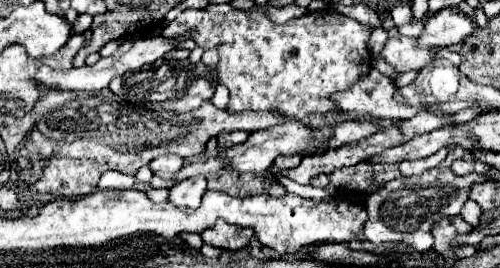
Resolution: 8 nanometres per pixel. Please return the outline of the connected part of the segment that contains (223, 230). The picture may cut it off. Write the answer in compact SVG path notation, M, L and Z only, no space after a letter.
M217 220L215 226L207 228L201 238L203 242L215 246L215 248L223 248L223 250L239 250L245 248L249 244L253 236L251 228L241 228L235 224L227 224L223 220Z

